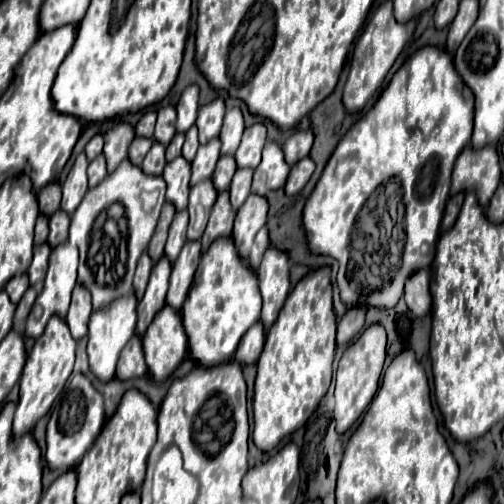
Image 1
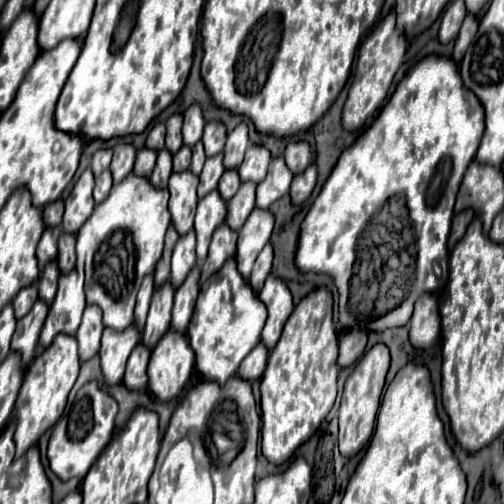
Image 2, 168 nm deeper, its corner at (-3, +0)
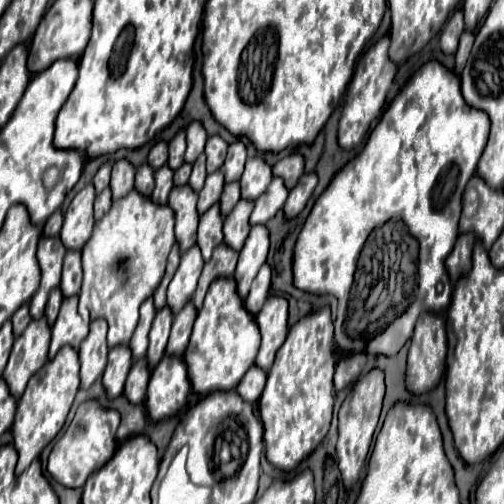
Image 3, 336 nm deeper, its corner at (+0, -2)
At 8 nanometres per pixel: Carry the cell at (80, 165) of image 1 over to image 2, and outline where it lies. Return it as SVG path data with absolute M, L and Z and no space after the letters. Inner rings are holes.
M86 168L80 178L76 180L70 196L66 198L66 212L62 220L62 230L76 234L80 226L86 222L86 218L92 214L94 208L94 198L92 198L92 188L94 188L94 176L90 168Z

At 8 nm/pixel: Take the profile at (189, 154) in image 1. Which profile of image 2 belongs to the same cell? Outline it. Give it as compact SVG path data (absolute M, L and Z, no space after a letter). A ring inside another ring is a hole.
M198 142L198 144L192 148L192 166L190 166L190 170L192 170L194 174L200 174L204 160L206 160L206 154L204 154L204 148L202 148L202 142Z

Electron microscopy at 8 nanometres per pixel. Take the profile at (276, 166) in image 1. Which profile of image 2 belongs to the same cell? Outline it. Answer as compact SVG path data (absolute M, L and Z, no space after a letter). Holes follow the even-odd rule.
M282 156L274 158L270 164L270 172L266 174L266 180L262 180L262 184L258 184L256 188L256 206L270 208L272 202L282 198L290 188L292 176L294 174L290 172L290 168L286 168L286 162L282 160Z

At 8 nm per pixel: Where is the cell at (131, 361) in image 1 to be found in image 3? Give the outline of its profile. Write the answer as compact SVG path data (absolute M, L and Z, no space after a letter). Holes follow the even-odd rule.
M137 360L131 366L131 372L127 376L127 384L125 384L125 396L131 404L143 404L145 400L145 392L147 392L147 384L149 384L149 366L147 360Z

